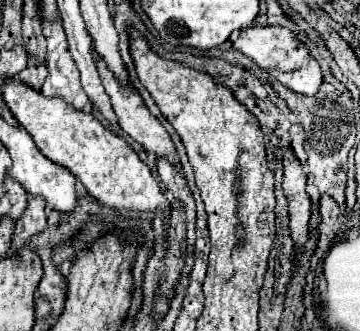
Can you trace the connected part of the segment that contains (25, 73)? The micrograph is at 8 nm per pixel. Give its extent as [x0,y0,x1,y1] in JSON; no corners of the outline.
[16,60,46,90]

